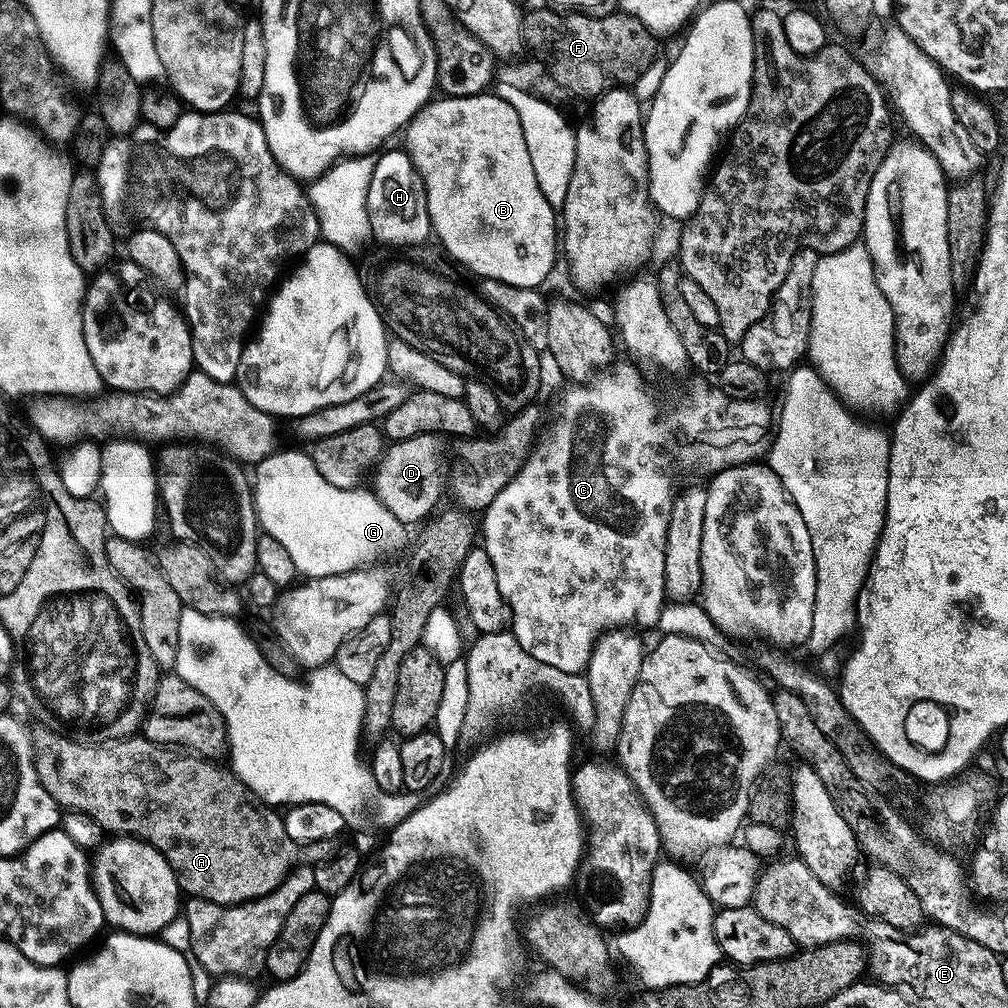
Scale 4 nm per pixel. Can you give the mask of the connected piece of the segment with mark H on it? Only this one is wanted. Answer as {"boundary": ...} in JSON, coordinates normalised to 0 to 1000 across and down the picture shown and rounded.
{"boundary":[[[381,149],[373,155],[371,173],[367,177],[365,199],[366,224],[368,233],[381,242],[390,242],[393,248],[404,248],[422,241],[424,234],[430,233],[425,201],[421,191],[421,182],[405,156],[404,150],[385,151]]]}

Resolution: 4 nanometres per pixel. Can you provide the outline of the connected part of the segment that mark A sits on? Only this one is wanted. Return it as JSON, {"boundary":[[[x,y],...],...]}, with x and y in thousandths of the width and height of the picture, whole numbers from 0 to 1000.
{"boundary":[[[33,721],[30,729],[32,732],[32,755],[36,758],[38,772],[50,788],[50,792],[54,792],[61,803],[84,806],[86,810],[91,810],[93,815],[97,815],[97,819],[104,826],[122,827],[136,833],[143,833],[149,839],[153,839],[153,843],[160,845],[167,858],[173,863],[175,874],[179,876],[180,886],[186,887],[188,890],[195,893],[207,893],[213,897],[243,897],[245,893],[254,893],[257,889],[271,885],[295,857],[314,857],[327,851],[331,844],[331,837],[328,833],[315,833],[299,838],[292,835],[292,831],[288,831],[288,827],[284,827],[282,811],[273,801],[263,798],[260,794],[255,794],[253,788],[234,771],[233,766],[225,761],[217,762],[219,760],[217,757],[205,752],[199,752],[193,748],[176,748],[170,741],[149,736],[141,728],[127,730],[124,734],[107,734],[104,738],[80,736],[75,732],[70,734],[69,731],[63,730],[60,726],[51,726],[48,722]]]}

